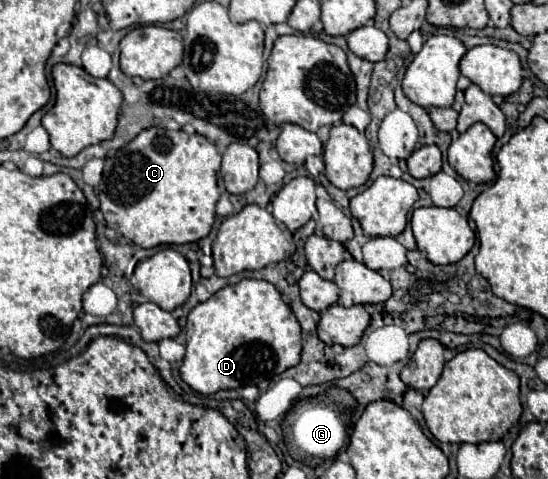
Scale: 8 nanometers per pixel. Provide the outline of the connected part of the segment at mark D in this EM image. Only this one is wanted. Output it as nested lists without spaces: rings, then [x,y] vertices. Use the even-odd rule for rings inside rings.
[[[242,280],[190,310],[182,380],[200,394],[272,380],[301,359],[302,330],[282,294],[266,280]]]

